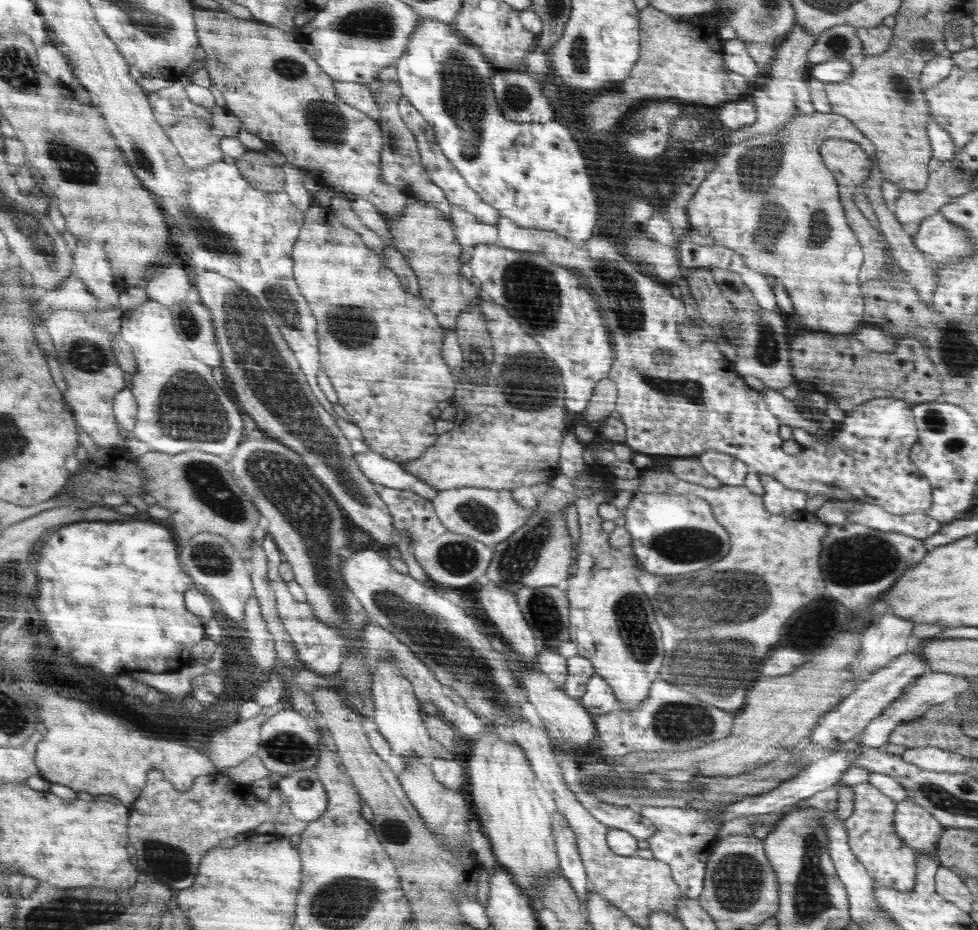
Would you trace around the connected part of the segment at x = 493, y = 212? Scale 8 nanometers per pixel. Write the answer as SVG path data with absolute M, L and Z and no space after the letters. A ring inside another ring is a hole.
M404 96L397 102L397 109L406 128L412 131L412 134L415 136L422 166L426 169L431 181L444 190L445 196L449 199L449 203L452 206L455 204L460 208L464 208L466 212L473 213L479 221L485 221L486 224L495 226L498 219L500 219L498 209L494 208L493 205L489 205L486 201L483 201L479 193L474 192L474 189L469 187L469 183L465 180L465 177L457 171L457 167L447 156L444 156L439 142L437 141L433 126L430 126L429 122L426 122L425 117L423 117L421 113L417 111L417 108L414 108L414 105L410 104L410 101Z

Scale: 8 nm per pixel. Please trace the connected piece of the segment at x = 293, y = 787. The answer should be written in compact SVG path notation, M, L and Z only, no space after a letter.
M314 768L283 776L274 787L286 796L292 816L307 825L327 810L327 792Z

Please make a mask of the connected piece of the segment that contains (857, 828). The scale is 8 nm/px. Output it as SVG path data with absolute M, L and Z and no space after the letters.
M869 782L857 784L853 791L854 812L845 821L849 830L849 848L868 870L876 885L882 885L888 892L894 893L912 890L917 883L917 854L897 836L894 824L897 802Z

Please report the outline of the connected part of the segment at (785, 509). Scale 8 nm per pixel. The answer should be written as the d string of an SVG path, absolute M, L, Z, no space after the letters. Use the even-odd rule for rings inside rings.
M759 475L760 482L764 487L762 496L764 508L770 514L794 513L805 508L807 494L801 490L786 488L773 476Z

